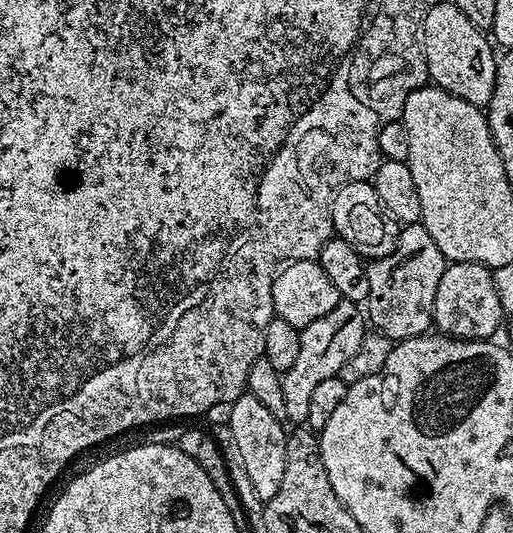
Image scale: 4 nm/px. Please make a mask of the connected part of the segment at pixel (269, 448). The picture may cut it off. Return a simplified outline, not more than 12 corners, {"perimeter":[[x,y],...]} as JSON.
{"perimeter":[[249,392],[230,438],[264,504],[284,480],[287,427]]}

